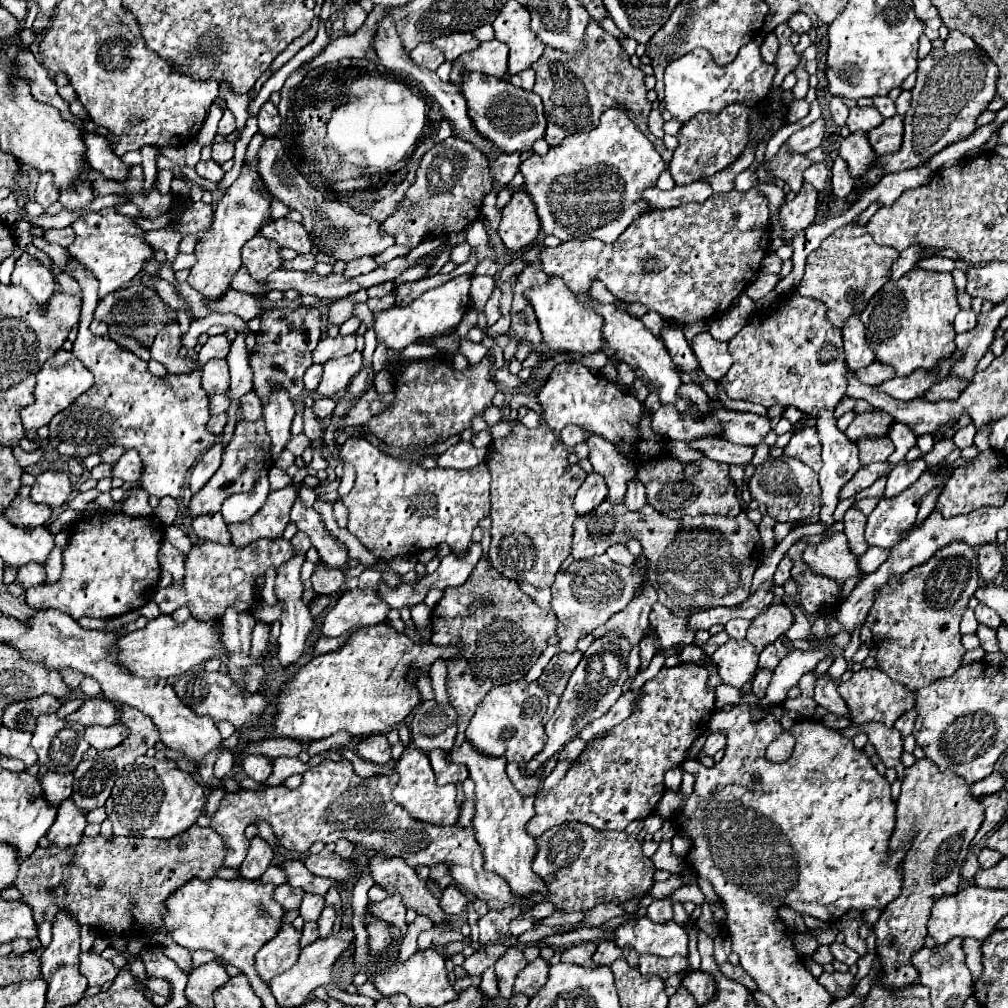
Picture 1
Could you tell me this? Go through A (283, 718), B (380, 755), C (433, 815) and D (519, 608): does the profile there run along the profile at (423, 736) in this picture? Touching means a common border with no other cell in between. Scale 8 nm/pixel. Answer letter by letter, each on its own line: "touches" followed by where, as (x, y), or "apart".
A: touches (412, 711)
B: apart
C: touches (419, 749)
D: touches (456, 721)

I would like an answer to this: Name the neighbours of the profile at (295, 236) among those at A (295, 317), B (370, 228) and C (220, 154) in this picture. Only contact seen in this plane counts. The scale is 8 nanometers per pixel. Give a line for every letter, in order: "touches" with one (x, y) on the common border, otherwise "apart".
A: apart
B: touches (307, 233)
C: apart

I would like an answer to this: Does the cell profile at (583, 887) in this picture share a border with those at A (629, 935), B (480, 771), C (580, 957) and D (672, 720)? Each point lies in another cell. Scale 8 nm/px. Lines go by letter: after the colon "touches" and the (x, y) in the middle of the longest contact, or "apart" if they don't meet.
A: apart
B: touches (537, 874)
C: apart
D: touches (581, 823)

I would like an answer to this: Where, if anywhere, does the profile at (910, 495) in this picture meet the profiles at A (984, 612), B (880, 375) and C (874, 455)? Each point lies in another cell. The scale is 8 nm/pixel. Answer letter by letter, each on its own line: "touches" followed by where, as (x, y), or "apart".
A: apart
B: apart
C: apart

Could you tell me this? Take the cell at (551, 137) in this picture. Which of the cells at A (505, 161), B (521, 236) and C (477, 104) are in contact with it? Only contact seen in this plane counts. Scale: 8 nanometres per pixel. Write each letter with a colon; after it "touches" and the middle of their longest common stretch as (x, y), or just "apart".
A: apart
B: apart
C: touches (543, 111)

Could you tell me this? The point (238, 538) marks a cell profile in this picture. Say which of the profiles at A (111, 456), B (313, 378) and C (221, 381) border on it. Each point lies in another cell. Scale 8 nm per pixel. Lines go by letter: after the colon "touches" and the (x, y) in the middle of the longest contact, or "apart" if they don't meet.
A: apart
B: apart
C: apart

